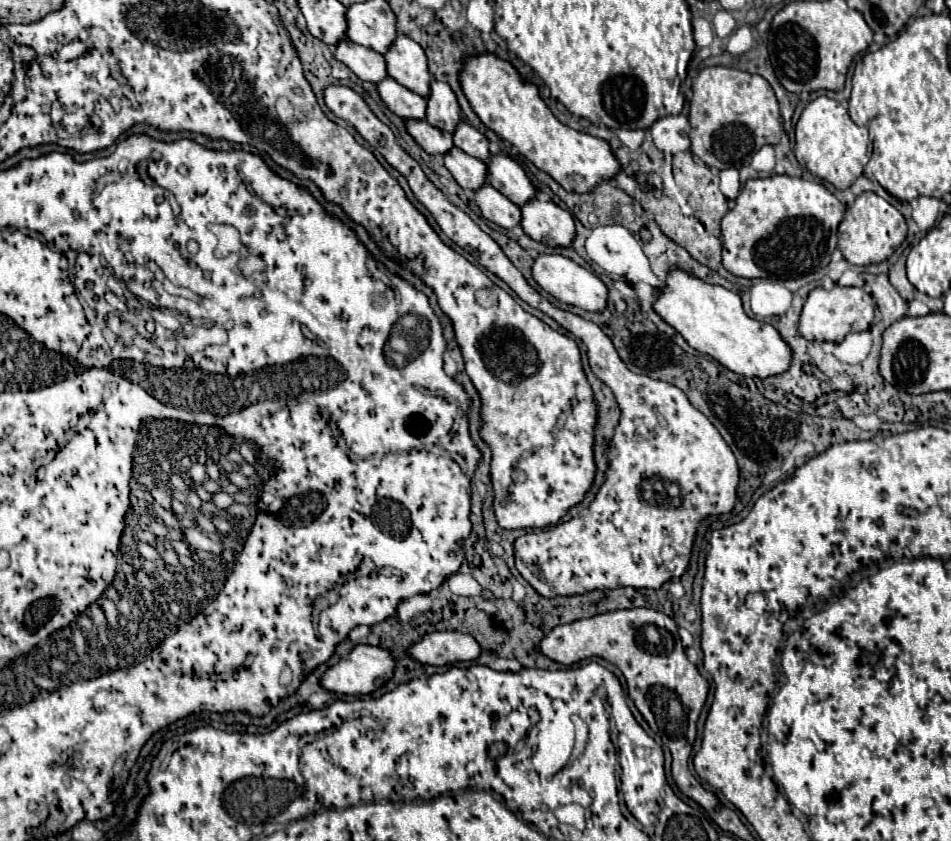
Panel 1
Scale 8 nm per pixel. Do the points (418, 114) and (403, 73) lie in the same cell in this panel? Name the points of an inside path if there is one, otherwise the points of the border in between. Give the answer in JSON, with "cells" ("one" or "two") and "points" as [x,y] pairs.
{"cells":"two","points":[[388,77],[393,78],[401,86],[426,99]]}

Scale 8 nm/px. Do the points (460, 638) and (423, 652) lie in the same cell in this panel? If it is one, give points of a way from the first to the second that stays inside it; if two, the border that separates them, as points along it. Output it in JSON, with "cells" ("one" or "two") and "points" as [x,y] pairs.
{"cells":"one","points":[[439,643]]}

